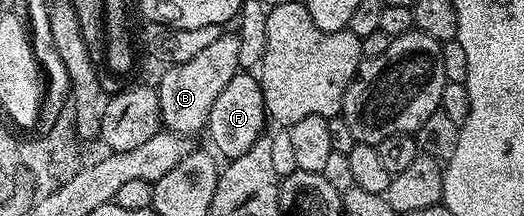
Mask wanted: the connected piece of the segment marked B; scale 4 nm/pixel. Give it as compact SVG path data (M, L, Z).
M225 32L217 36L214 44L208 44L193 60L185 60L185 64L168 66L162 72L157 91L159 94L159 108L161 110L162 125L176 136L195 134L207 125L207 117L213 108L217 95L233 80L235 74L240 73L241 67L237 60L237 44L239 35L235 32Z

